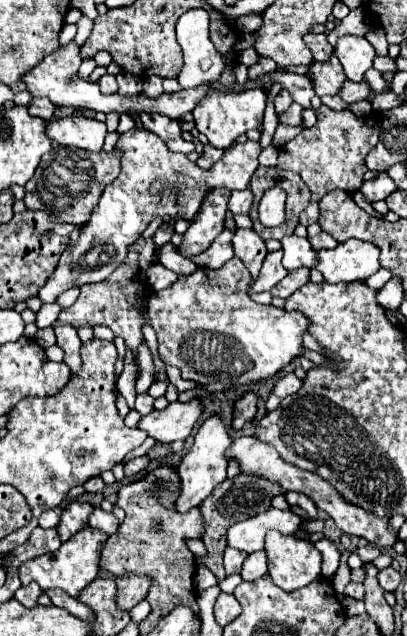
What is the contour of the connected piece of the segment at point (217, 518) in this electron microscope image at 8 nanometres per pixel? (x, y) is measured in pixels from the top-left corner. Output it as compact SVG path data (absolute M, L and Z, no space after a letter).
M239 473L237 477L229 479L227 483L219 483L215 487L215 491L201 503L201 511L203 511L203 519L205 519L205 535L203 535L203 543L207 545L209 555L197 563L205 565L211 569L211 573L223 581L225 579L225 569L223 569L223 551L227 547L227 529L237 523L243 521L247 517L259 515L267 509L271 509L271 499L275 495L283 495L283 489L279 487L279 483L269 481L265 477L259 475L247 475L247 473Z

